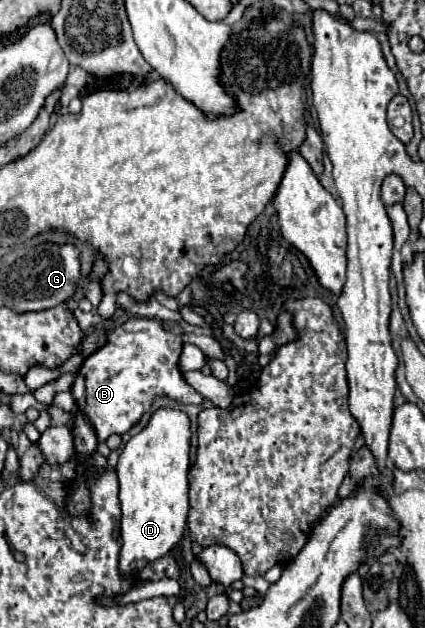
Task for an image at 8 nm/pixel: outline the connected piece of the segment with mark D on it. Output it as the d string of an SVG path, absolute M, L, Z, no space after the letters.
M157 409L147 427L131 437L119 455L117 479L121 501L121 555L123 573L139 571L179 545L189 513L189 441L191 421L181 409Z

